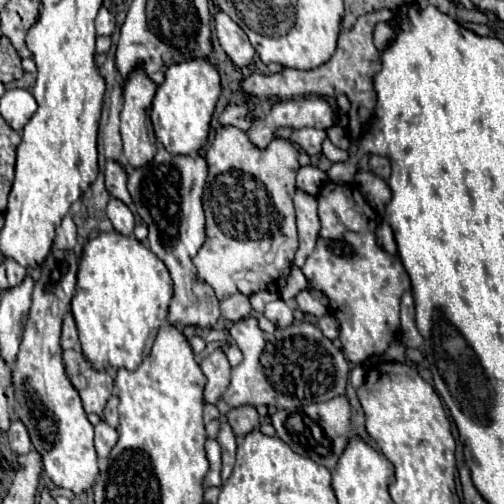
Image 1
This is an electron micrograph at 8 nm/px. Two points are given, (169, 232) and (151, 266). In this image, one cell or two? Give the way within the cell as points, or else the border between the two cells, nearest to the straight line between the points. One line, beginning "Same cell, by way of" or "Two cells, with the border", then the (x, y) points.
Two cells, with the border (146, 243), (147, 247), (166, 265), (170, 278), (172, 278), (173, 296), (169, 305), (168, 322)

